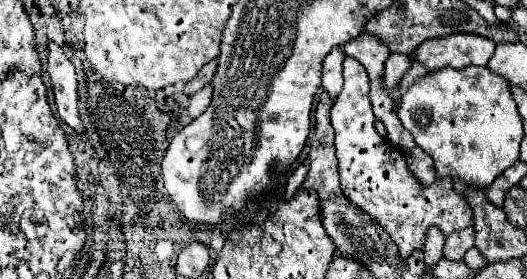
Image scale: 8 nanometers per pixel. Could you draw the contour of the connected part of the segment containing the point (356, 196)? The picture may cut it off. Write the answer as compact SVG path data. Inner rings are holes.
M345 57L343 75L345 85L335 105L331 107L329 117L335 129L341 189L345 197L355 207L369 213L373 221L385 227L385 231L397 243L401 259L407 259L415 249L423 251L429 227L441 229L445 237L465 227L473 227L473 211L463 195L455 193L453 181L449 177L435 179L429 187L421 185L409 171L403 149L377 135L373 127L375 115L371 111L369 77L365 73L365 67L361 67L361 63L357 63L355 59Z

